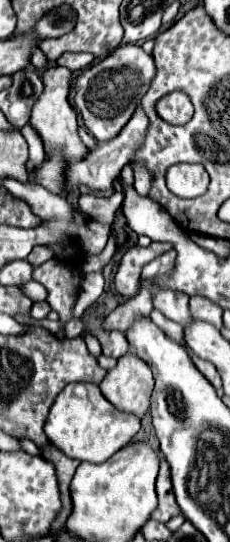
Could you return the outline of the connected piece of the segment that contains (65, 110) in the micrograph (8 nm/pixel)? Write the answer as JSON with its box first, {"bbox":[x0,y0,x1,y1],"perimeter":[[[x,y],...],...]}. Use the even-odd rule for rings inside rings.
{"bbox":[31,65,89,163],"perimeter":[[[49,65],[43,73],[43,83],[45,83],[45,89],[43,89],[43,95],[39,97],[39,101],[35,103],[33,107],[33,113],[31,113],[31,127],[41,135],[41,141],[45,145],[45,153],[51,155],[55,151],[59,151],[67,163],[73,163],[73,161],[83,161],[83,157],[89,153],[89,149],[83,145],[77,129],[79,129],[79,123],[77,123],[77,113],[71,109],[69,101],[67,101],[67,93],[69,93],[69,77],[71,77],[71,71],[67,67],[59,67],[59,65]]]}

